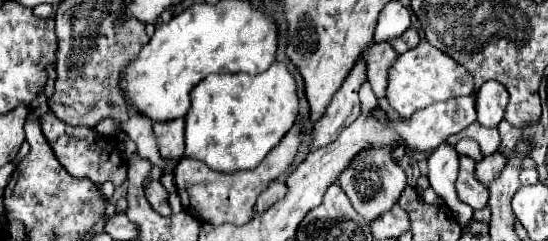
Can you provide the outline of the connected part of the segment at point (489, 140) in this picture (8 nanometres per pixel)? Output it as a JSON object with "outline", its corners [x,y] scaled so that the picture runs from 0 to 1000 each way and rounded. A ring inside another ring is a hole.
{"outline":[[[863,506],[859,523],[852,523],[849,539],[841,539],[838,556],[819,564],[816,598],[834,598],[841,573],[863,573],[878,622],[903,622],[911,606],[911,556],[903,531],[881,531],[874,506]]]}

